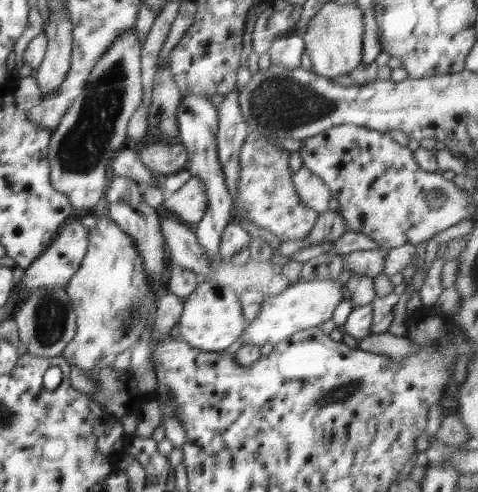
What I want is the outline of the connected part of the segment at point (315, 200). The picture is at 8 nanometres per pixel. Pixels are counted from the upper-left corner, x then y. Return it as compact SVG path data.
M302 166L292 175L292 181L301 202L319 213L329 210L332 194L320 175L314 175L311 169Z

